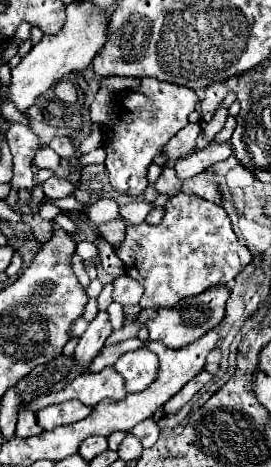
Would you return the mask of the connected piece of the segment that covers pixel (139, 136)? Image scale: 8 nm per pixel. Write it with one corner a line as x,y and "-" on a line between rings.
137,77
139,87
119,91
113,99
113,113
111,113
111,127
105,129
105,141
103,149
107,153
105,167
109,173
109,181
113,189
119,193
127,193
131,197
137,197
147,187
147,167
153,163
153,159
159,155
161,147
167,145
167,141
185,127
187,115
195,109
199,97
193,89
175,85
175,83
163,83
159,79
147,79

